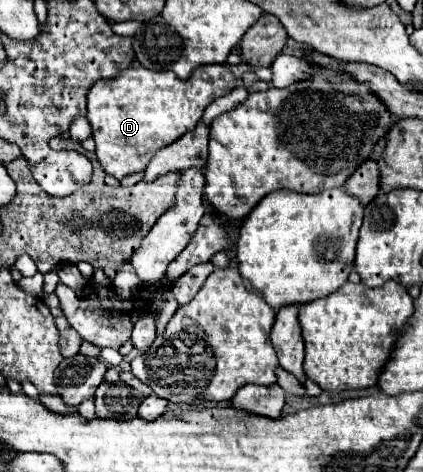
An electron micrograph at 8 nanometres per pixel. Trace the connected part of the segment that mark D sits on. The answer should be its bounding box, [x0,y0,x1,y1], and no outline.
[87,63,237,179]

